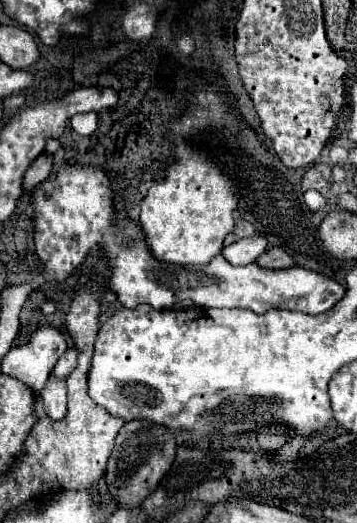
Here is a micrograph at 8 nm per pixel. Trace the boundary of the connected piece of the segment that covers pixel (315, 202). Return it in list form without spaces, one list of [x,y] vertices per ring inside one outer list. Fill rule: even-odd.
[[[306,190],[304,192],[304,200],[306,200],[306,204],[308,204],[310,210],[320,210],[320,208],[326,206],[324,196],[320,192],[316,192],[316,190]]]

